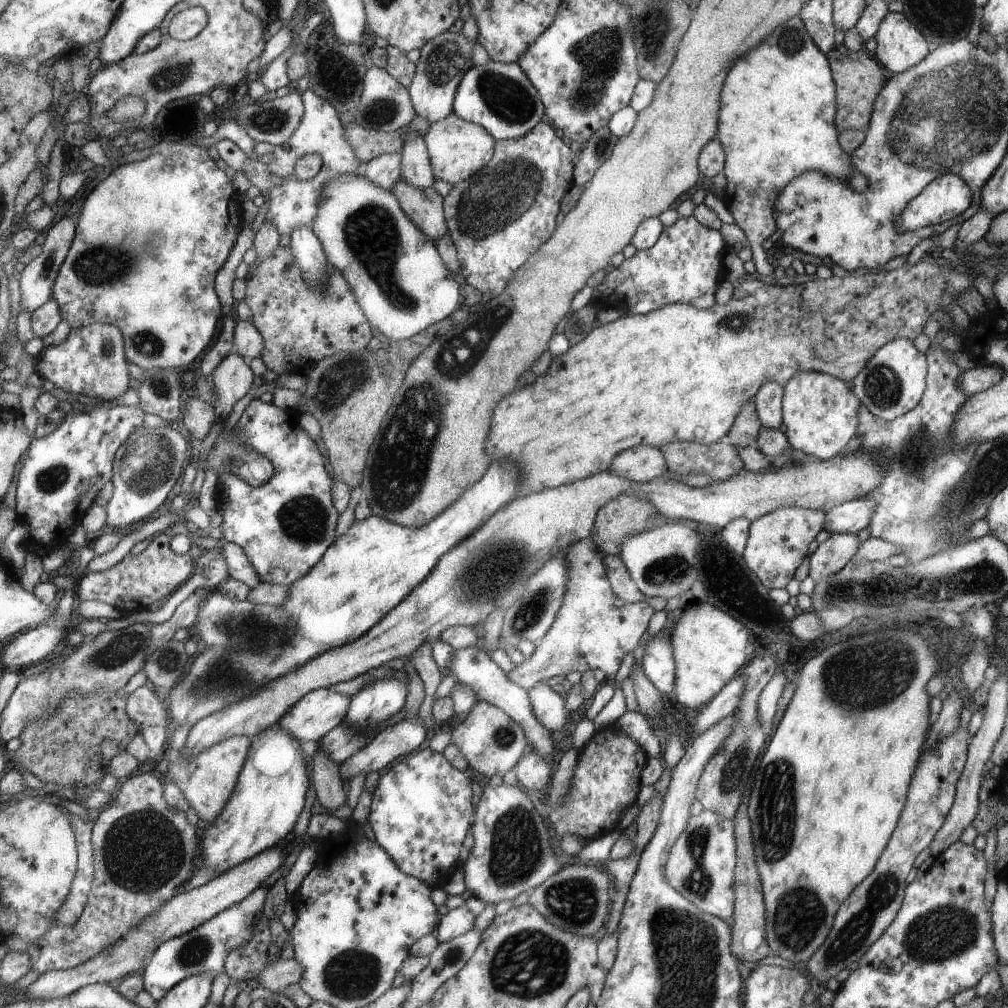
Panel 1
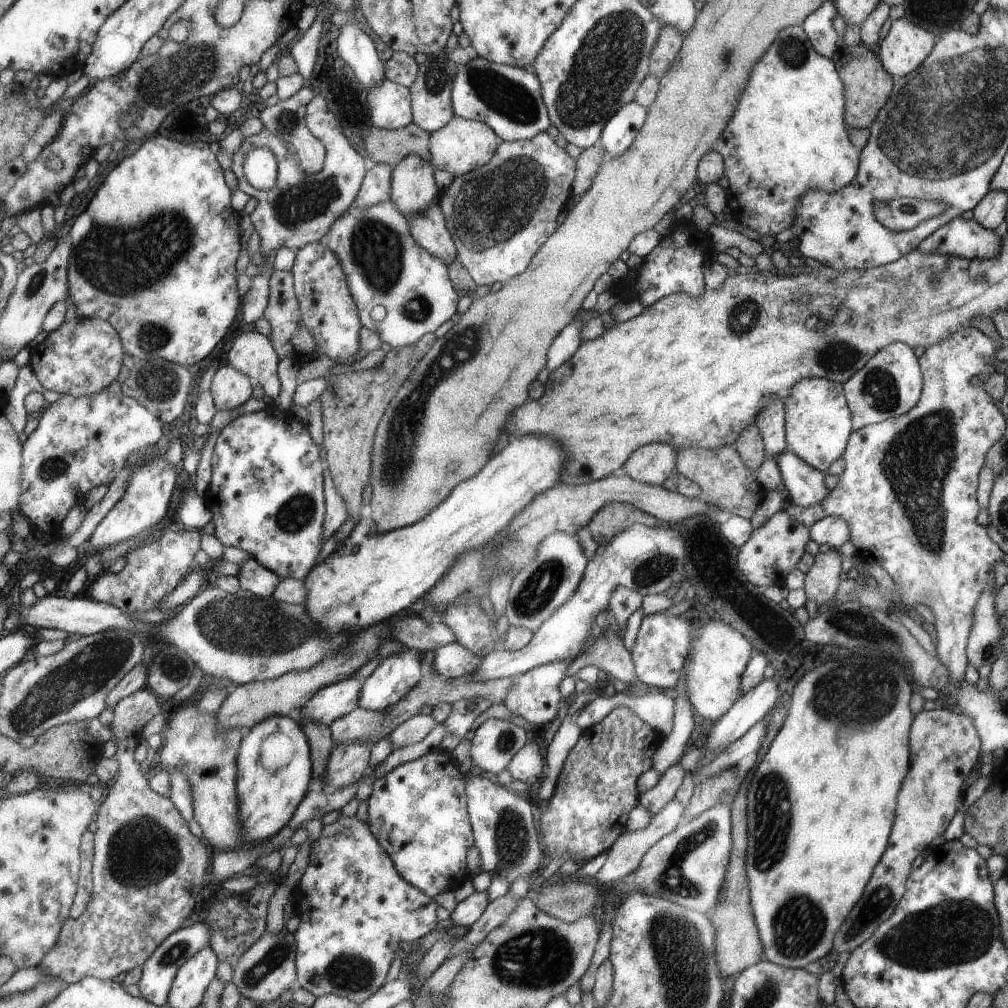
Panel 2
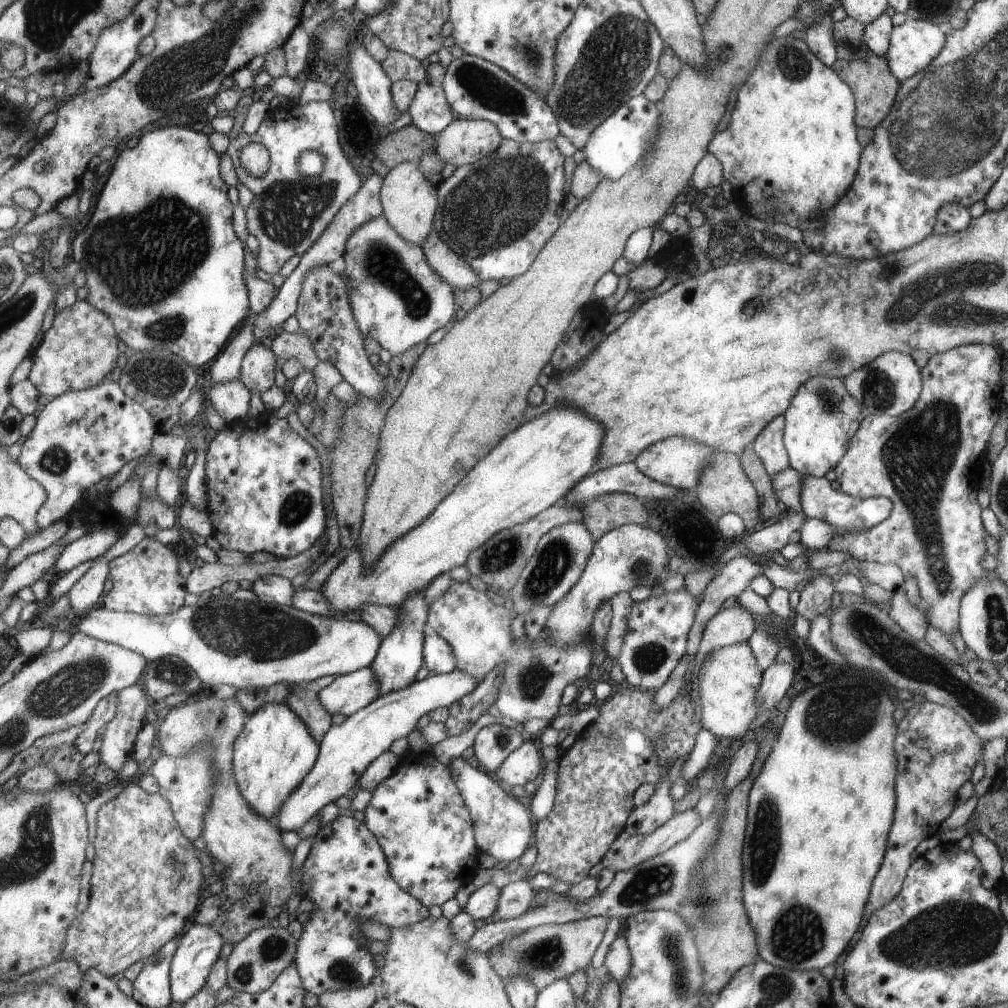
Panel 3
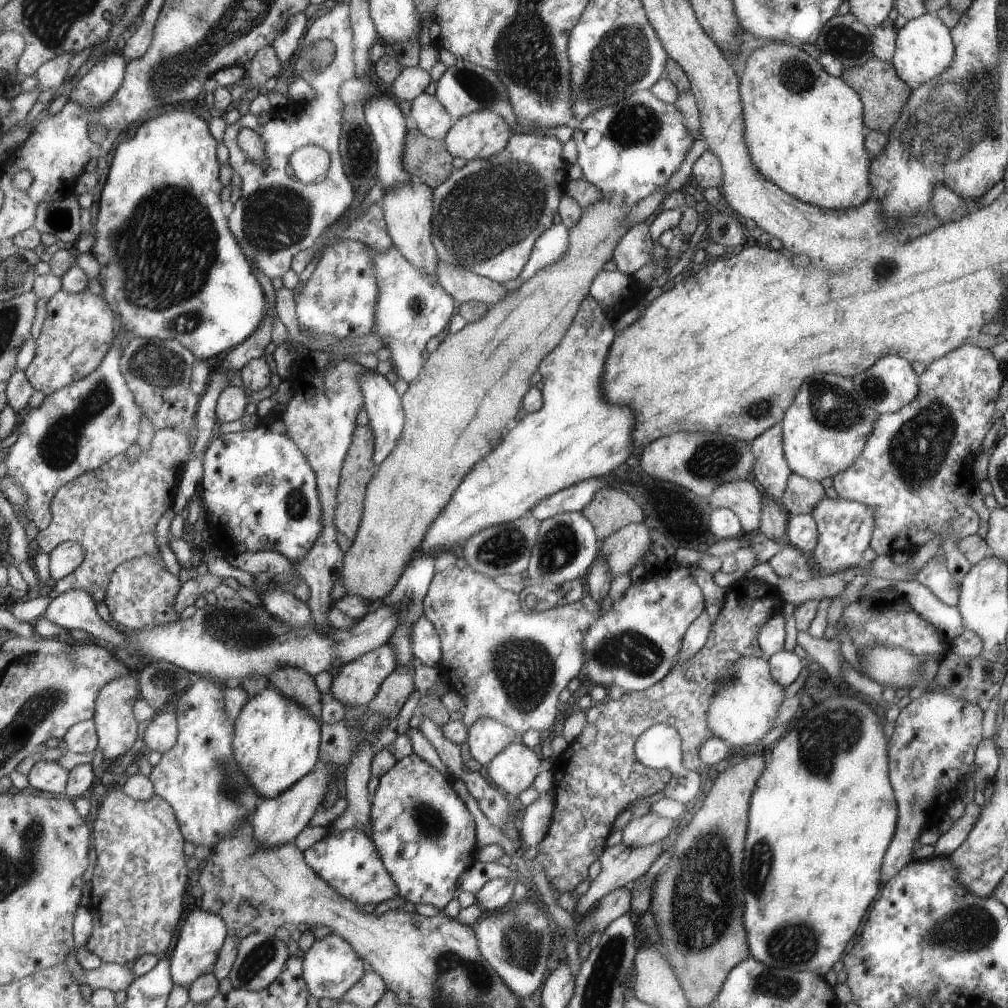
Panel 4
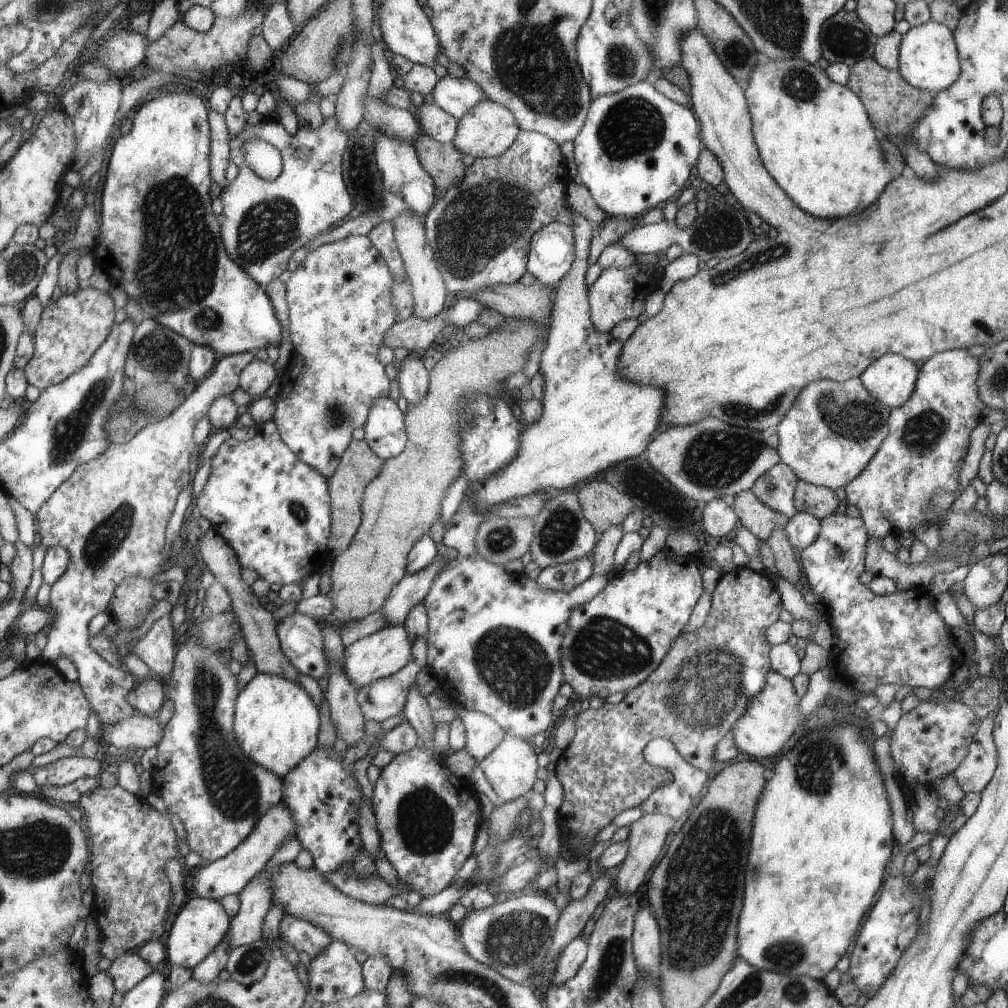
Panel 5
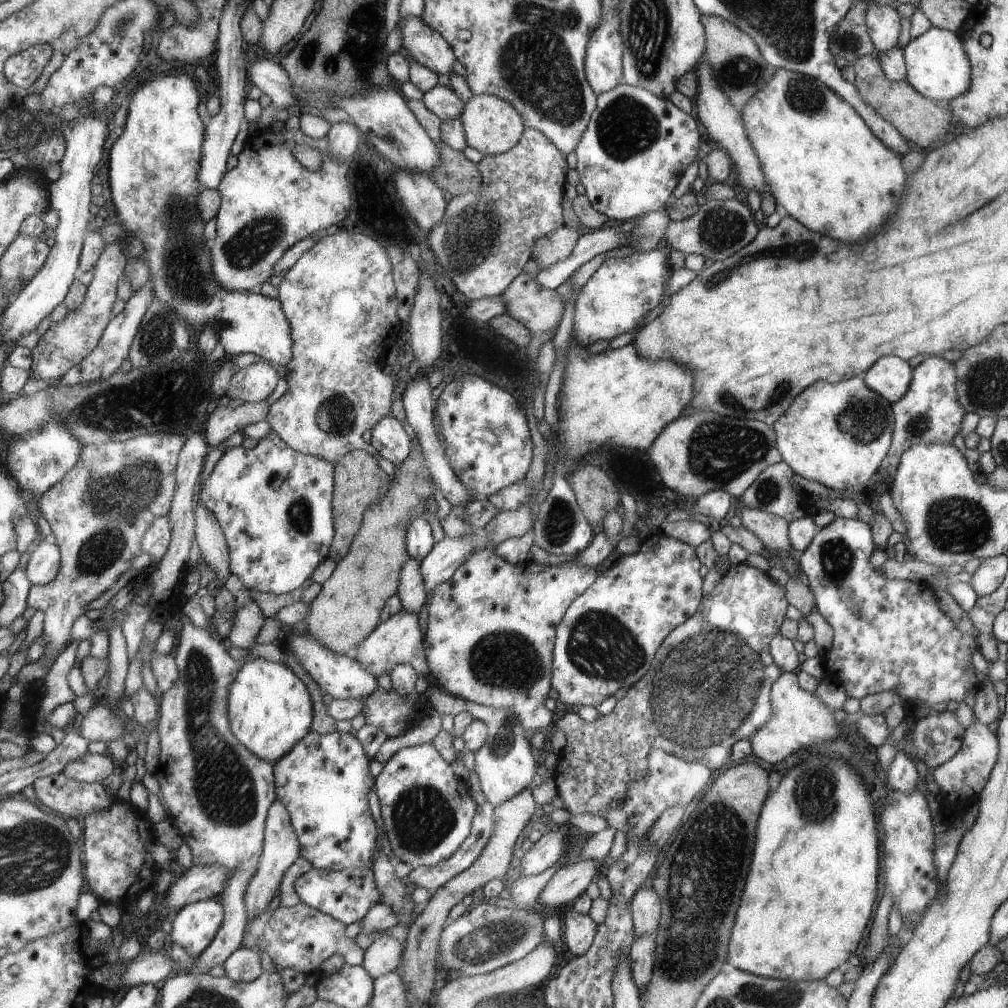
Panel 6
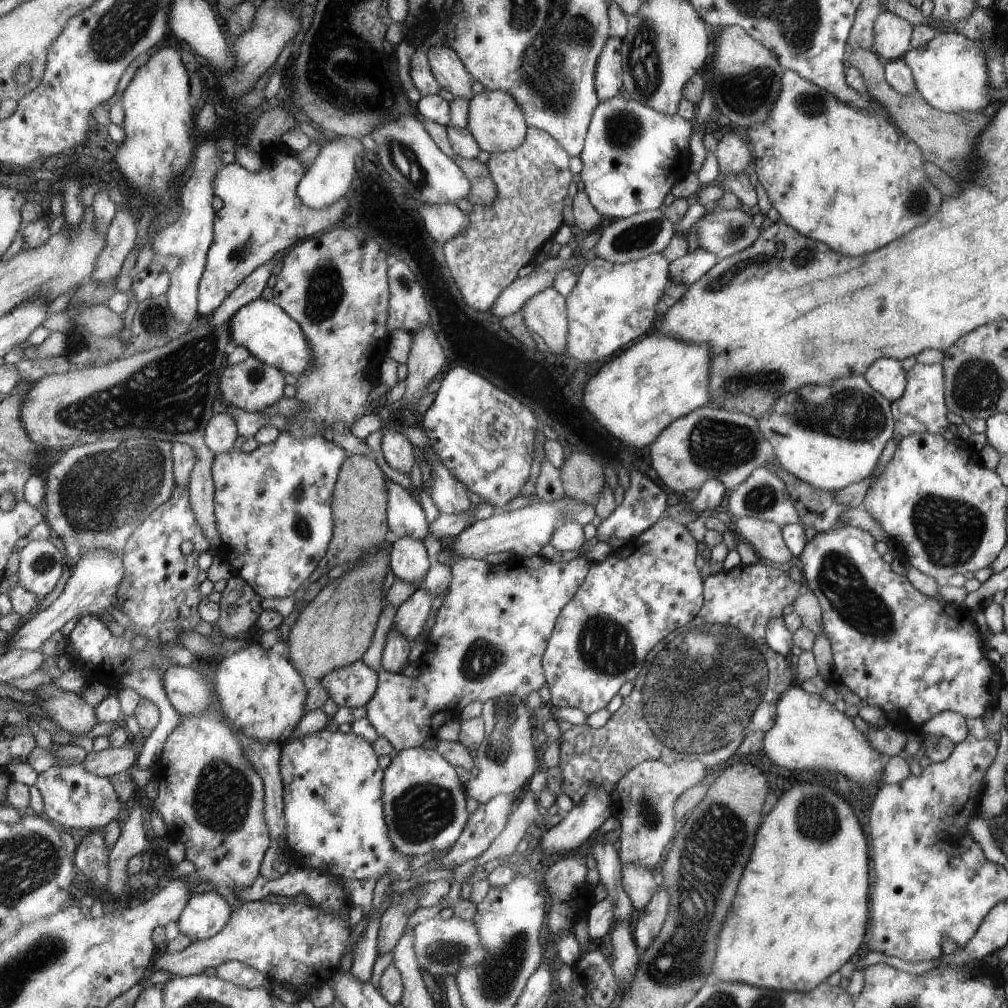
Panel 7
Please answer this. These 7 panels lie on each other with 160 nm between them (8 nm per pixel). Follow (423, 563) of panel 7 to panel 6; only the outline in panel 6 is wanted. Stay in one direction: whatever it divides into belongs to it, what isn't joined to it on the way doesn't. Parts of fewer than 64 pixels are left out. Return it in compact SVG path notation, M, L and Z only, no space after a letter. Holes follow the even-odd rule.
M408 557L401 565L399 588L395 594L400 600L401 609L417 615L426 603L425 594L424 582L420 574L420 561Z

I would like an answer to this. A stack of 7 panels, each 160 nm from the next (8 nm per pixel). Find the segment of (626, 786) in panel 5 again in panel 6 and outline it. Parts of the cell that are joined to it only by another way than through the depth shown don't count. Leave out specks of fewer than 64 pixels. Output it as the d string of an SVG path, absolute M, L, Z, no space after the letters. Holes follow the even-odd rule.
M747 563L730 565L715 588L705 595L696 612L661 641L651 668L626 689L625 695L616 701L611 712L589 722L581 721L574 710L568 709L554 721L554 728L564 732L566 744L556 754L556 765L551 773L557 795L561 797L567 812L605 817L610 810L621 810L627 800L629 783L638 775L645 774L649 766L648 754L653 749L701 763L710 771L721 769L723 764L730 762L733 744L749 739L753 731L761 728L770 717L769 693L781 670L775 666L769 649L773 636L786 617L787 605L784 587L773 584L767 573Z

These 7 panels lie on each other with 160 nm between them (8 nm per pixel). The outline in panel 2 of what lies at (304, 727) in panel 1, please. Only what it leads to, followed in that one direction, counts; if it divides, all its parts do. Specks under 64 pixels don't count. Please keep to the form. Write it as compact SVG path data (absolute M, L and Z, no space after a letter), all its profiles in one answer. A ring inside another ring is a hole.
M351 677L337 681L320 689L313 697L293 714L293 720L299 724L299 716L323 724L329 724L336 718L351 712L358 705L361 679Z

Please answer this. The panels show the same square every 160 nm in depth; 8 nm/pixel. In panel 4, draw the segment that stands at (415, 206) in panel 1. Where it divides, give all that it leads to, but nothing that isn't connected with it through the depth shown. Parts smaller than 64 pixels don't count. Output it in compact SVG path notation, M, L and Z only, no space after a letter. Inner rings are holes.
M436 262L436 276L438 283L444 287L448 295L452 295L455 302L477 301L487 306L500 301L507 294L499 283L487 277Z

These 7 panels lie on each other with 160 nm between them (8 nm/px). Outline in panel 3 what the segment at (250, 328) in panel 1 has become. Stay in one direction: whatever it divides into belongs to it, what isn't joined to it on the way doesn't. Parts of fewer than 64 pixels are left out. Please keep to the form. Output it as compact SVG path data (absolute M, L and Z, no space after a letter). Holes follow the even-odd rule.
M260 342L254 343L240 361L238 378L247 390L261 393L273 386L275 355L270 348L264 348Z

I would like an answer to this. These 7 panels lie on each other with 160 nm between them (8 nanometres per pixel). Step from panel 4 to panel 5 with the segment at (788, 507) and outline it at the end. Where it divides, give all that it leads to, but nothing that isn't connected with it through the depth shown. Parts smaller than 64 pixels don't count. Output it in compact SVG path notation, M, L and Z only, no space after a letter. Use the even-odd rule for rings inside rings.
M798 480L794 490L797 513L807 513L817 519L836 510L839 500L830 488L815 486Z

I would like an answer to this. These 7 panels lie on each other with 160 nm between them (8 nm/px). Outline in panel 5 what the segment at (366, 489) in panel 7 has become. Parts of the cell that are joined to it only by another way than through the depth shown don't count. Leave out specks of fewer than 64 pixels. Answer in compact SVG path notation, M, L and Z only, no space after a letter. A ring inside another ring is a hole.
M352 439L348 442L348 448L344 450L343 459L339 462L339 468L328 478L328 493L331 495L331 534L328 542L328 550L335 558L344 552L351 544L356 530L360 526L361 514L360 502L363 500L364 489L369 481L372 481L380 472L384 462L377 455L373 456L372 449L364 439Z

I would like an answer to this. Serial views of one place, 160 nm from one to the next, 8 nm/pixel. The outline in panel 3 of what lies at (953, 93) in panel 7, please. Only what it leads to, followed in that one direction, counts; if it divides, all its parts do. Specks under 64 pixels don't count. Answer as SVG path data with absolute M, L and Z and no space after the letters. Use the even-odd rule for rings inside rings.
M906 19L901 25L892 27L887 53L888 69L900 83L929 65L939 54L946 41L945 27L921 19Z

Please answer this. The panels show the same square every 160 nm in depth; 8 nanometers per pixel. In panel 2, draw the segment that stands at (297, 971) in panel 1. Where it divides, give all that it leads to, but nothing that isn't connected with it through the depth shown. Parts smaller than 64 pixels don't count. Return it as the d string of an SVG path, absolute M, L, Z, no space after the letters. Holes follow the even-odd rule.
M265 930L254 944L249 946L245 954L237 959L237 964L232 968L233 973L230 982L235 984L237 990L240 992L240 996L263 1004L274 1002L281 994L287 992L291 982L296 979L295 955L296 950L292 933L287 932L285 936L282 936L279 933L267 933Z

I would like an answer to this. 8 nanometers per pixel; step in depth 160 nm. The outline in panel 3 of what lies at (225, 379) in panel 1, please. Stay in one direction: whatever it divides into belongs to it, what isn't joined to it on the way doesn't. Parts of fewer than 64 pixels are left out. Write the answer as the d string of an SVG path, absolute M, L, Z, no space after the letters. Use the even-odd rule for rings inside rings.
M239 378L213 383L206 391L207 400L225 424L246 421L249 396L249 390Z

